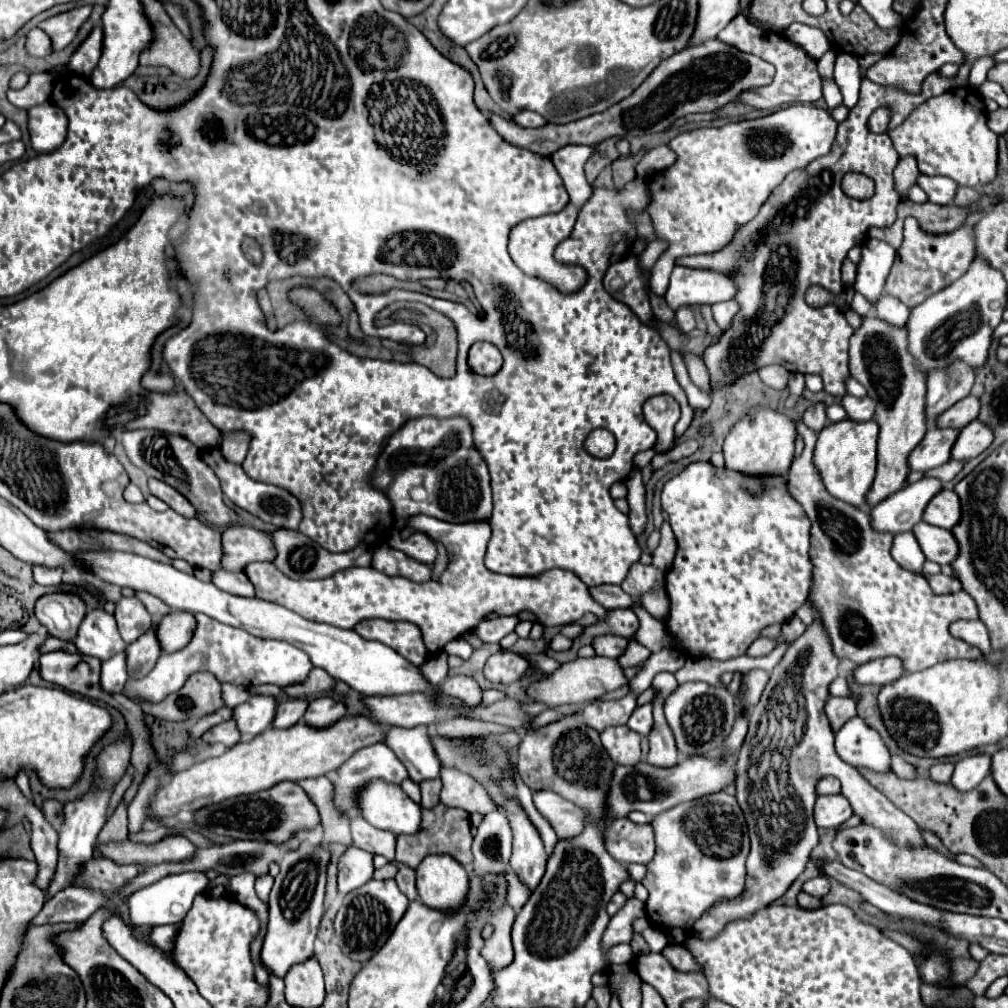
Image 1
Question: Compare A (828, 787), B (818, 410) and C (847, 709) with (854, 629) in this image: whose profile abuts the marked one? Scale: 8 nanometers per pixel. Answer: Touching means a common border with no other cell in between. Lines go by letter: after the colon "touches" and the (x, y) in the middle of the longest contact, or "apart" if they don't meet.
A: apart
B: touches (808, 426)
C: apart

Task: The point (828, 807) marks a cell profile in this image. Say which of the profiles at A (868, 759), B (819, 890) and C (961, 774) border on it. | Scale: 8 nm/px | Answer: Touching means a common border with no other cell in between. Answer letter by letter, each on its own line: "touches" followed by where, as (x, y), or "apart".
A: apart
B: apart
C: apart

